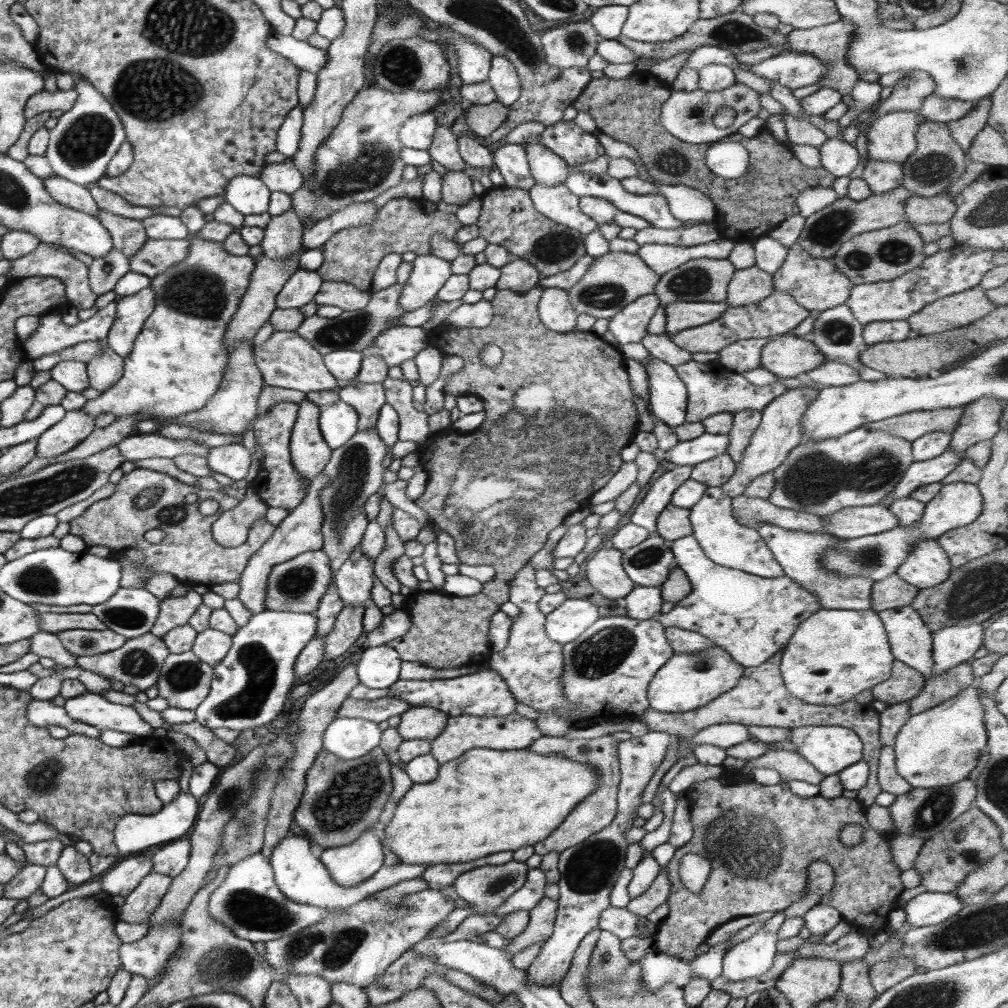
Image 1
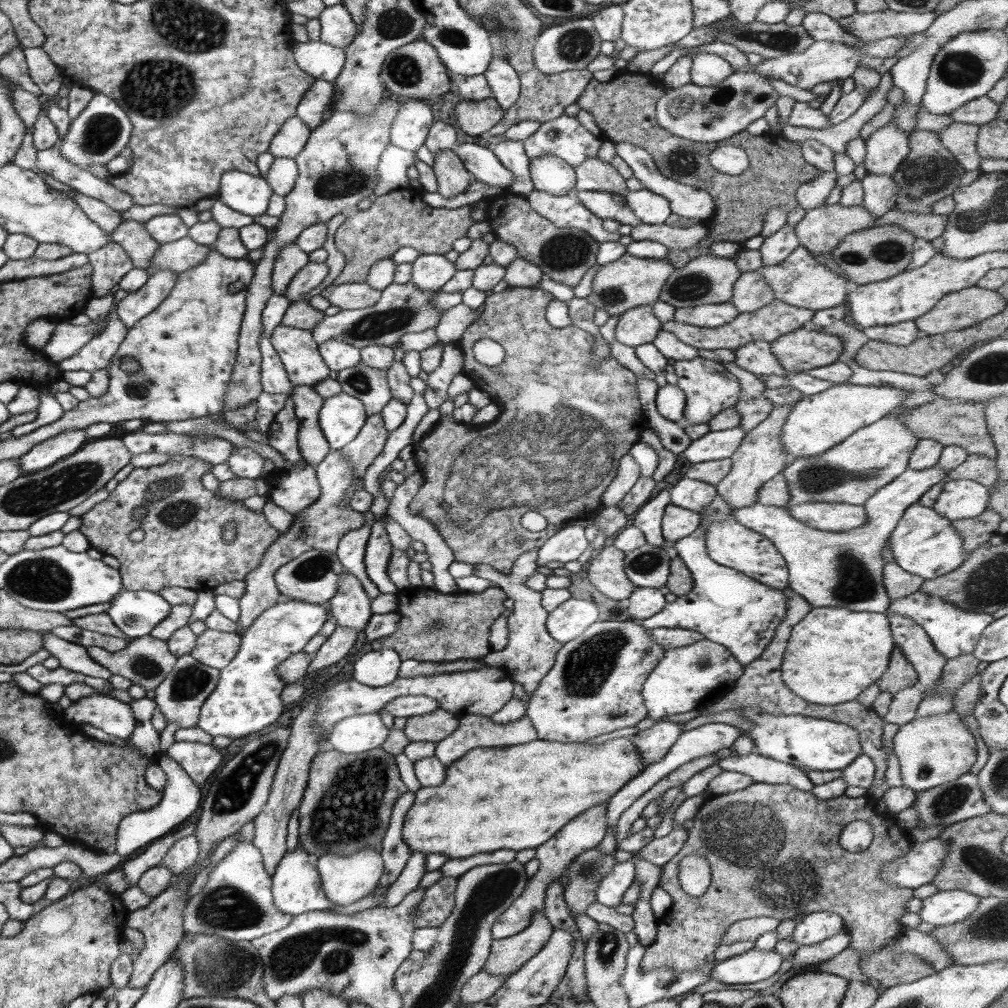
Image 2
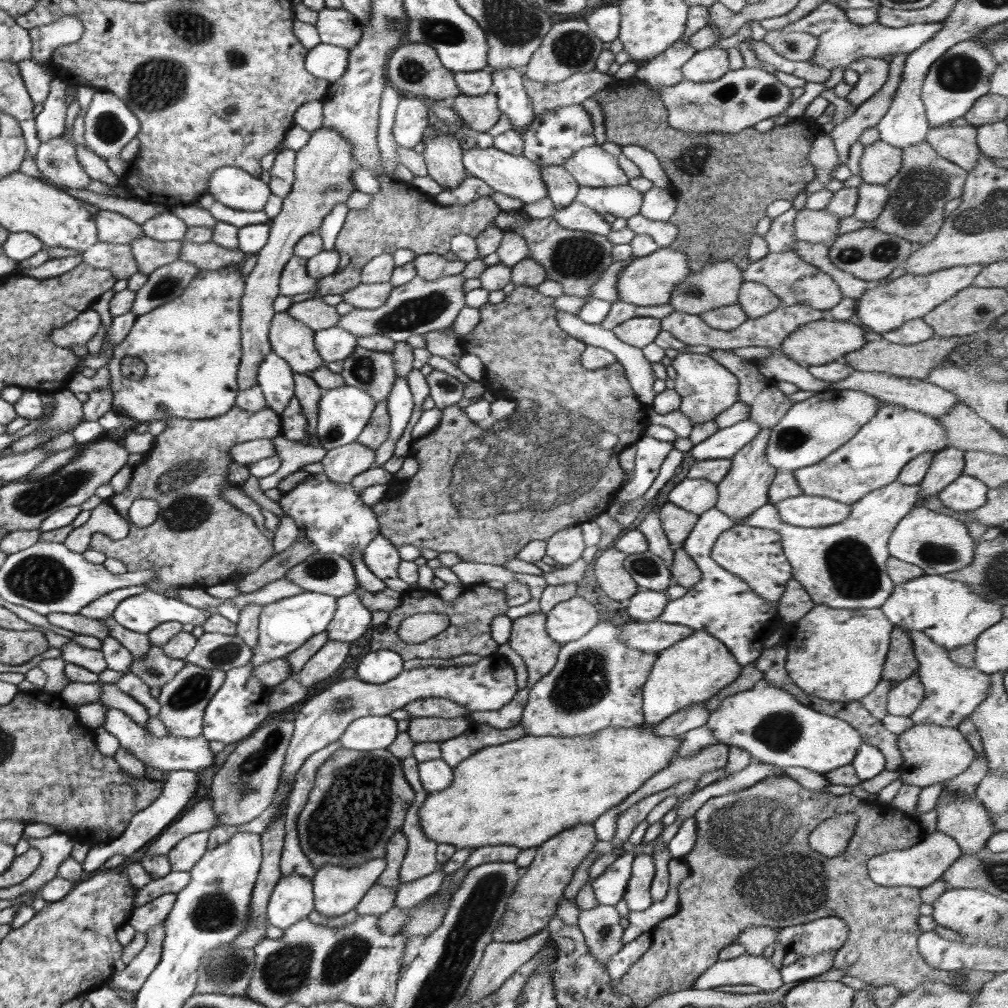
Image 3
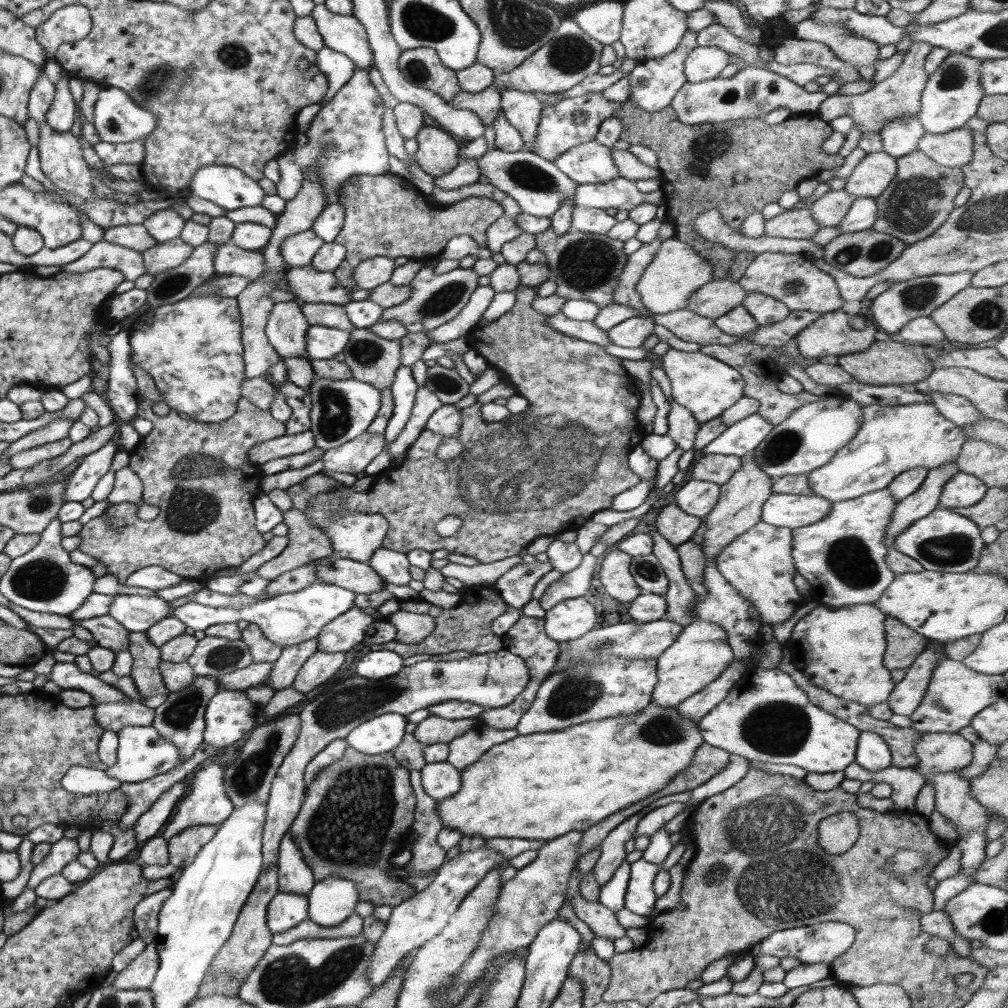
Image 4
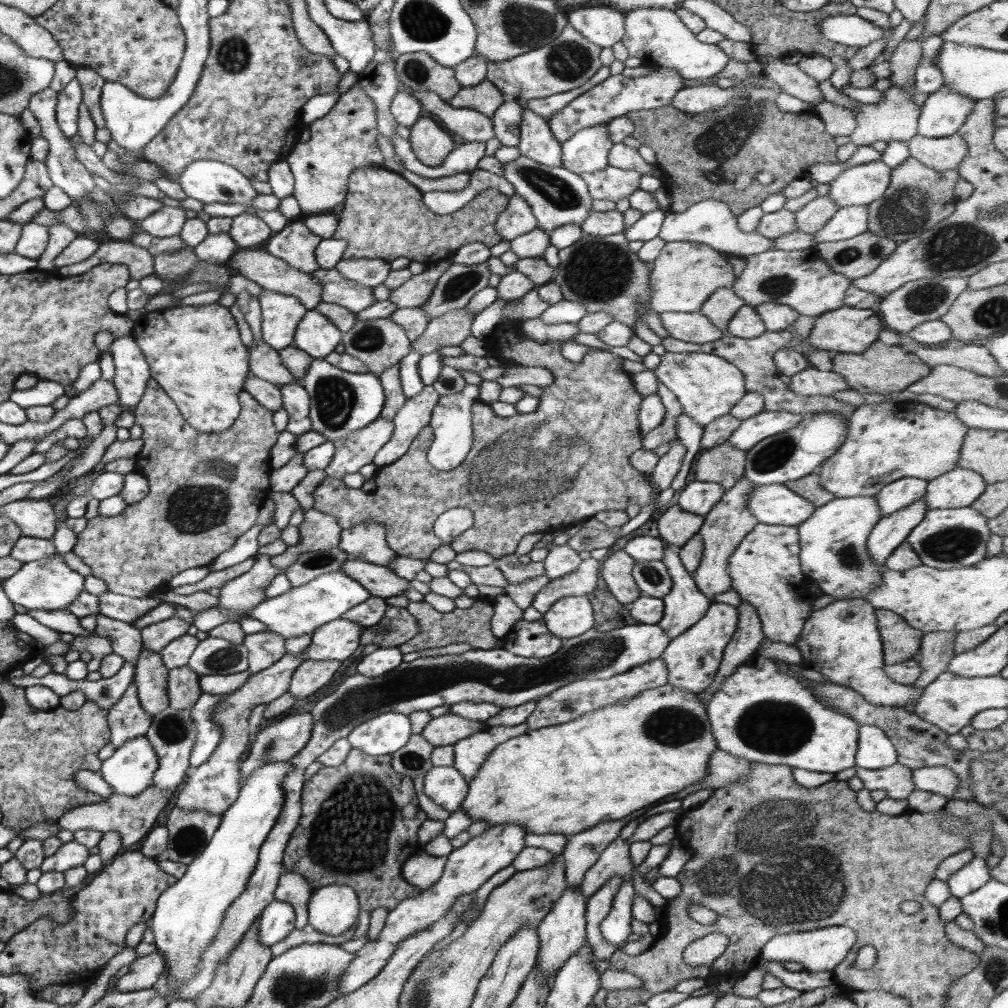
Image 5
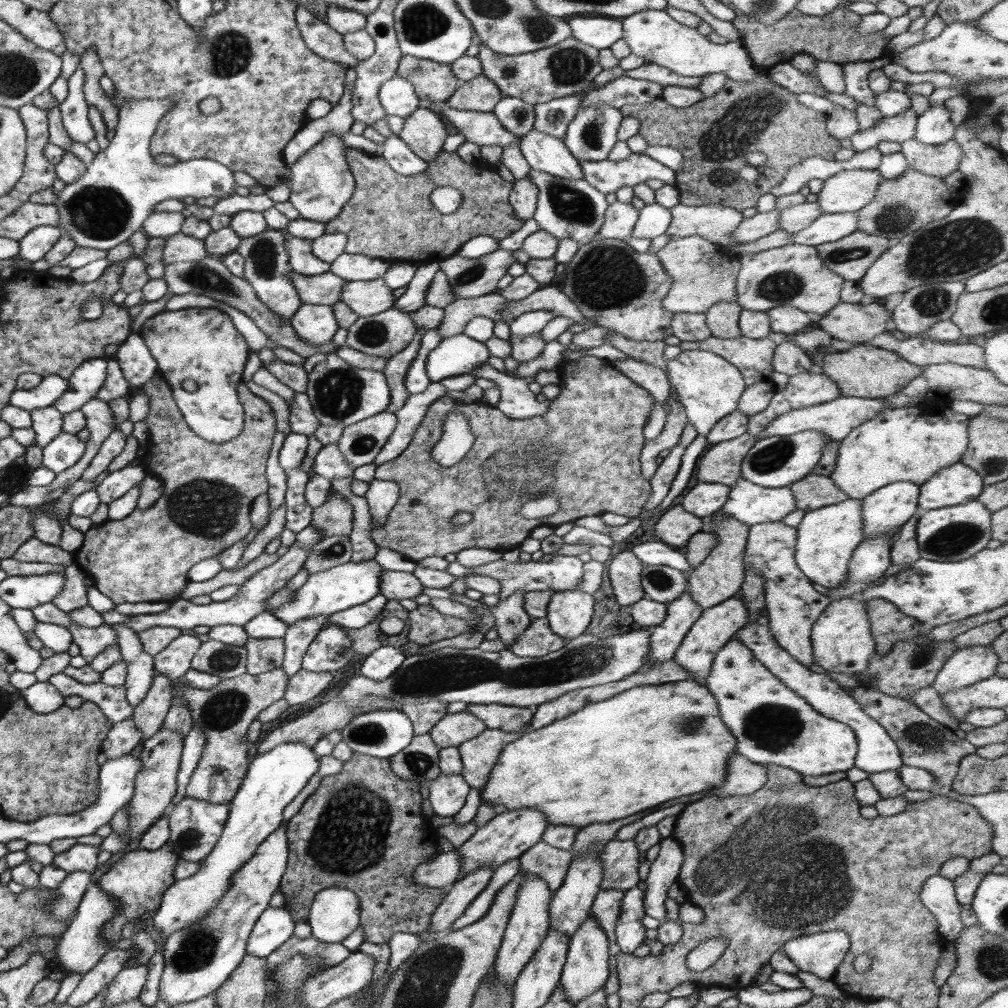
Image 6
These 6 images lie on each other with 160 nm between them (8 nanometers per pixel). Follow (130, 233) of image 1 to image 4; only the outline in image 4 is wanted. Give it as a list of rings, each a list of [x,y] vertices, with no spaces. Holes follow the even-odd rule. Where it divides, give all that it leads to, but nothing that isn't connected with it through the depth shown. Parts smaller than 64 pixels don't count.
[[[180,237],[151,246],[141,253],[146,273],[154,276],[180,266],[184,260],[188,260],[193,249]]]

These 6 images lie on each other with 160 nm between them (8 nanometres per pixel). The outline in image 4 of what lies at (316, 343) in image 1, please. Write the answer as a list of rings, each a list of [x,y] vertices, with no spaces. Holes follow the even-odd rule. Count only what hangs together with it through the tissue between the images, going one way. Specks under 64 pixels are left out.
[[[435,265],[422,266],[416,273],[411,286],[411,293],[408,300],[384,309],[381,314],[382,320],[397,320],[407,328],[408,333],[416,333],[424,330],[438,328],[446,322],[450,322],[454,315],[466,306],[470,295],[479,287],[478,278],[480,275],[473,269],[456,268],[446,274],[435,274]]]

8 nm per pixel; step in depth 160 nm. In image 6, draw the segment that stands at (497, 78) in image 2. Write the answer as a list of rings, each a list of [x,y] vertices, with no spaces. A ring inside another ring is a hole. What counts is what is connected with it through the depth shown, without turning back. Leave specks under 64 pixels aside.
[[[533,129],[520,138],[519,150],[532,170],[566,180],[583,179],[579,161],[568,151],[564,141],[554,136]]]

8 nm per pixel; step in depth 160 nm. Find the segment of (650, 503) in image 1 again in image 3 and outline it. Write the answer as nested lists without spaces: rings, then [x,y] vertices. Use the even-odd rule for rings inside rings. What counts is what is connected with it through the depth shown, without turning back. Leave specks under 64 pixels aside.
[[[658,510],[650,511],[637,529],[644,534],[649,544],[649,551],[660,557],[668,568],[673,563],[674,551],[670,548],[671,542],[663,531]]]

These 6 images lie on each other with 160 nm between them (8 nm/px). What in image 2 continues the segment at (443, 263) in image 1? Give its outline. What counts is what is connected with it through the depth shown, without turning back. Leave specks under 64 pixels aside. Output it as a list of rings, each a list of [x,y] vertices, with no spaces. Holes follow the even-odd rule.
[[[438,254],[419,255],[412,267],[411,281],[422,290],[439,290],[457,272],[454,263]]]

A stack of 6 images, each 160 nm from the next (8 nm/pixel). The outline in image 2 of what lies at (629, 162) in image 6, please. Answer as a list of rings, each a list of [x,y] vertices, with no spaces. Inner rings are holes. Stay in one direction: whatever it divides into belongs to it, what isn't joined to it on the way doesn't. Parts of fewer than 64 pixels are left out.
[[[576,191],[581,204],[593,212],[598,218],[616,220],[620,224],[636,226],[641,220],[628,207],[626,199],[608,192]]]

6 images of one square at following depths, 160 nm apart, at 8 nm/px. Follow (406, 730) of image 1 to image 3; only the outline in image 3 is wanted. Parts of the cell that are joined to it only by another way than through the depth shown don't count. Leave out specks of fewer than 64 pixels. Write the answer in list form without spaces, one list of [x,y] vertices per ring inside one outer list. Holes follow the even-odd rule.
[[[464,715],[456,718],[440,717],[412,717],[409,720],[407,733],[416,743],[438,742],[439,744],[460,736],[472,721],[466,720]]]

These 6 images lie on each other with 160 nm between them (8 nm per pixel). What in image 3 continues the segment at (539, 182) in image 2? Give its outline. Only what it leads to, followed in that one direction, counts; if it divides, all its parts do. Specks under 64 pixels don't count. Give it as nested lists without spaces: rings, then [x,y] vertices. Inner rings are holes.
[[[542,165],[542,181],[548,189],[548,197],[557,209],[566,208],[577,198],[579,185],[562,165]]]

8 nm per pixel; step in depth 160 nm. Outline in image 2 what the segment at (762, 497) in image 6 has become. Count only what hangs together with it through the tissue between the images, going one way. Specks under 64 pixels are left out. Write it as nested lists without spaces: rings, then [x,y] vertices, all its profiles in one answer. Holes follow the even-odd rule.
[[[803,502],[789,504],[788,512],[806,526],[828,532],[844,532],[866,524],[868,513],[864,505],[842,502]]]

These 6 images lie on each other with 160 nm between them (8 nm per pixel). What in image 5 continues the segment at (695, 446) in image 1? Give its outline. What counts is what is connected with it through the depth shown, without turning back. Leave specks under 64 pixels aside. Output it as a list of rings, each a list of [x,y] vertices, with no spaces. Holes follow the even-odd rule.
[[[764,410],[744,419],[726,441],[738,450],[747,451],[768,436],[790,430],[808,415],[812,415],[812,413],[792,414],[784,410],[774,412]]]

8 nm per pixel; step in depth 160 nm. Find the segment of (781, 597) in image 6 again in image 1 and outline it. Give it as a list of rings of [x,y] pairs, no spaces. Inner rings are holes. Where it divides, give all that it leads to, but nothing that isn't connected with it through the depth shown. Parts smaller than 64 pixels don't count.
[[[711,486],[707,487],[700,500],[692,508],[689,508],[691,536],[696,538],[699,547],[712,562],[726,568],[742,570],[748,574],[755,574],[764,578],[784,575],[780,564],[773,557],[757,529],[747,528],[734,518],[731,504],[731,498],[724,494],[721,487]]]

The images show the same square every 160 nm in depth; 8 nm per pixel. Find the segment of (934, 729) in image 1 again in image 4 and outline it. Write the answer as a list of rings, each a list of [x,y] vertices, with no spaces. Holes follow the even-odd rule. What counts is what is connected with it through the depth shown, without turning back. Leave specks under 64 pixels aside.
[[[926,733],[924,738],[920,738],[916,744],[916,756],[917,763],[914,768],[922,777],[926,778],[926,776],[940,774],[941,772],[959,772],[972,762],[973,745],[957,733]]]

